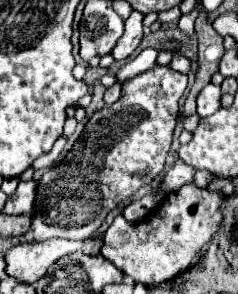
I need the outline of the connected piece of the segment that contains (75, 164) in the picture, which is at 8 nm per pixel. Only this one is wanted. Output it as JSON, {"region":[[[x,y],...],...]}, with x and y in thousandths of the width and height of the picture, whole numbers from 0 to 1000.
{"region":[[[647,224],[529,279],[513,279],[513,327],[487,354],[420,374],[420,395],[387,395],[319,497],[286,531],[218,578],[202,578],[160,619],[151,728],[134,748],[143,816],[210,810],[378,810],[437,755],[437,741],[529,673],[571,660],[597,633],[630,626],[681,592],[697,531],[714,517],[723,456],[748,401],[748,340],[765,333],[790,286],[790,259],[723,238],[714,224]]]}

